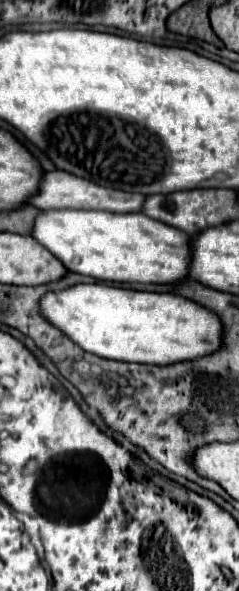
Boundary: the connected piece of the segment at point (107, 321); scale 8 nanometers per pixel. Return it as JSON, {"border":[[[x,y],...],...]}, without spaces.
{"border":[[[78,284],[60,292],[48,292],[40,300],[40,310],[46,320],[70,336],[82,350],[110,360],[168,366],[174,362],[190,362],[198,356],[212,354],[222,346],[222,322],[218,322],[210,310],[198,306],[198,302],[190,302],[178,294],[140,292],[104,284]]]}

